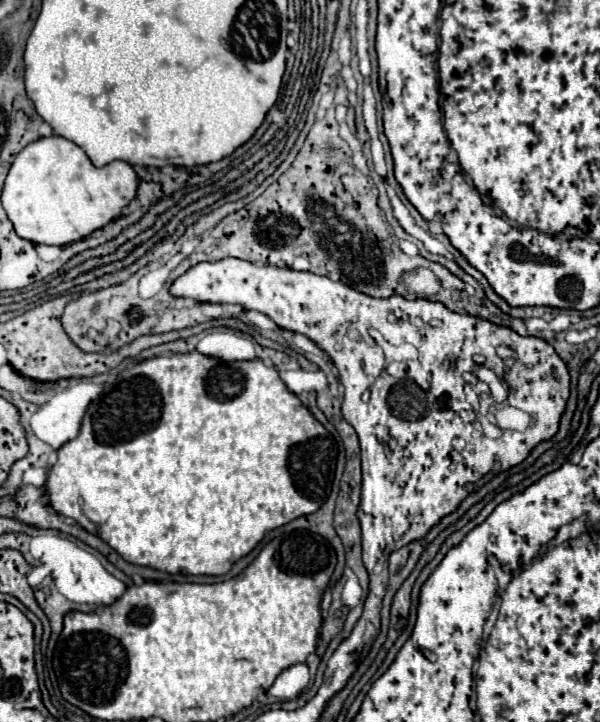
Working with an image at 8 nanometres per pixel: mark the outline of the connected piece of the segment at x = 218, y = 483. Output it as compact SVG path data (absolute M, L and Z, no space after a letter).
M200 352L156 356L142 360L140 364L122 370L112 384L106 384L98 400L88 406L80 434L58 450L56 464L48 470L46 492L52 500L52 508L62 516L74 518L84 530L100 536L110 548L114 548L126 562L148 566L156 570L166 570L170 574L194 574L194 576L222 576L244 556L248 556L258 542L274 528L280 528L294 518L316 512L330 496L334 470L336 470L338 446L332 434L310 414L310 410L292 394L280 378L274 366L262 360L244 362L224 362L220 358L210 358Z

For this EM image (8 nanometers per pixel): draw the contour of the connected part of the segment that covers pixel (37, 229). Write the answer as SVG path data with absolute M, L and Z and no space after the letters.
M50 136L28 144L16 156L4 182L2 206L20 238L30 240L32 244L68 246L90 236L92 232L104 228L108 222L118 218L120 212L134 200L136 190L138 190L138 176L128 162L116 160L112 164L106 164L104 168L96 168L80 146L62 136Z

